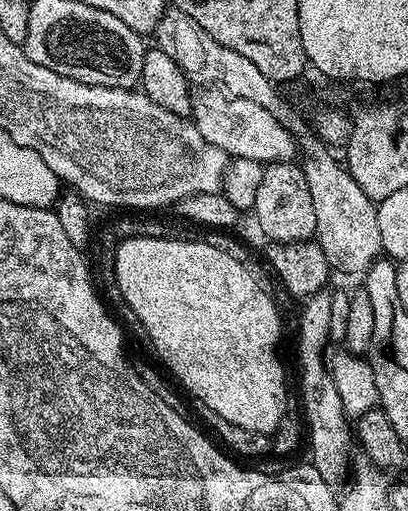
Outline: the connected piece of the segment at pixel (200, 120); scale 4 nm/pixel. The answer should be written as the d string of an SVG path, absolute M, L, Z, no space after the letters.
M201 89L193 96L191 118L207 142L223 149L225 154L233 159L249 158L251 161L268 165L270 163L288 163L298 158L297 141L293 132L288 131L275 117L271 117L271 113L267 113L267 109L263 109L263 105L255 105L255 101L234 99L233 96L225 94L220 89Z

